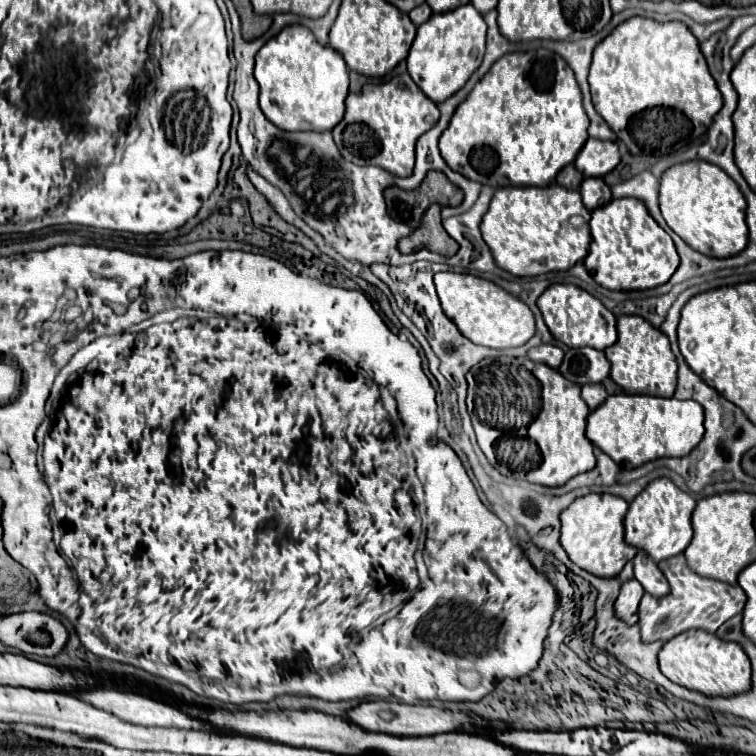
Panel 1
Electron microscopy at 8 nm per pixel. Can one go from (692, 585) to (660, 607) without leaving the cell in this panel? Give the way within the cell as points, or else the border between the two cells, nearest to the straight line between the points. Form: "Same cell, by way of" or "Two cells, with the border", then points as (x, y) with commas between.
Same cell, by way of (684, 609)

